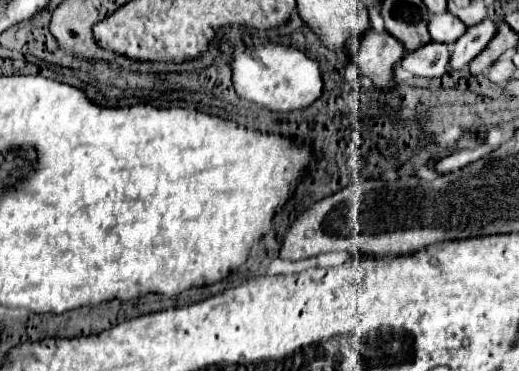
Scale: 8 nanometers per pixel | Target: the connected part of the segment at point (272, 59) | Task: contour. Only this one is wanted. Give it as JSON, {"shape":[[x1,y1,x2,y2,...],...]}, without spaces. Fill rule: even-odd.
{"shape":[[261,43,253,49,233,53,229,67,239,97,265,105,271,111,293,111,307,107,321,95,323,89,317,61,309,59,299,49,283,43]]}

